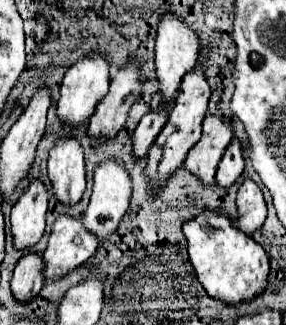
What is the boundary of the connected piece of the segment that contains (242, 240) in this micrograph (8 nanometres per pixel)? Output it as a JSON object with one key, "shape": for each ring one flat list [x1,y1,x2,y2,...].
{"shape":[[203,208,195,218,185,222,183,232,189,244,189,260,209,296,227,304,237,304,251,300,265,290,269,276,267,252,251,236,241,232,225,212]]}

